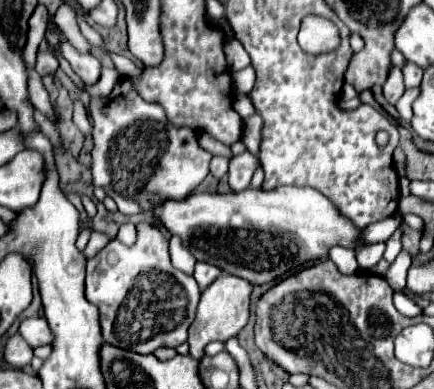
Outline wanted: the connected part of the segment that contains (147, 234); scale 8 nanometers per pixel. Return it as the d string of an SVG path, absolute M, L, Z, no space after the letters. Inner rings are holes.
M139 222L133 246L111 240L95 258L87 260L85 298L101 312L107 344L151 354L159 346L177 348L187 342L187 330L195 320L199 302L199 286L193 276L171 264L167 232L157 224Z

